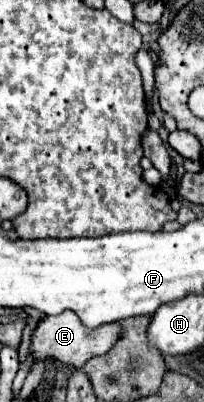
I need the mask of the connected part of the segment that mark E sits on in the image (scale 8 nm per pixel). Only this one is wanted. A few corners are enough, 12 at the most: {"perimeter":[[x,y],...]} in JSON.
{"perimeter":[[71,310],[41,320],[33,358],[81,368],[107,354],[121,324],[87,328]]}

